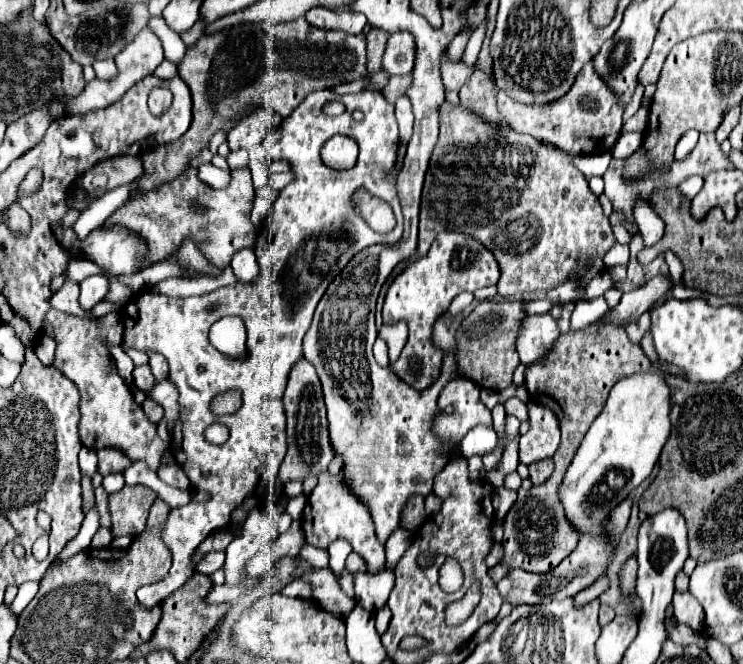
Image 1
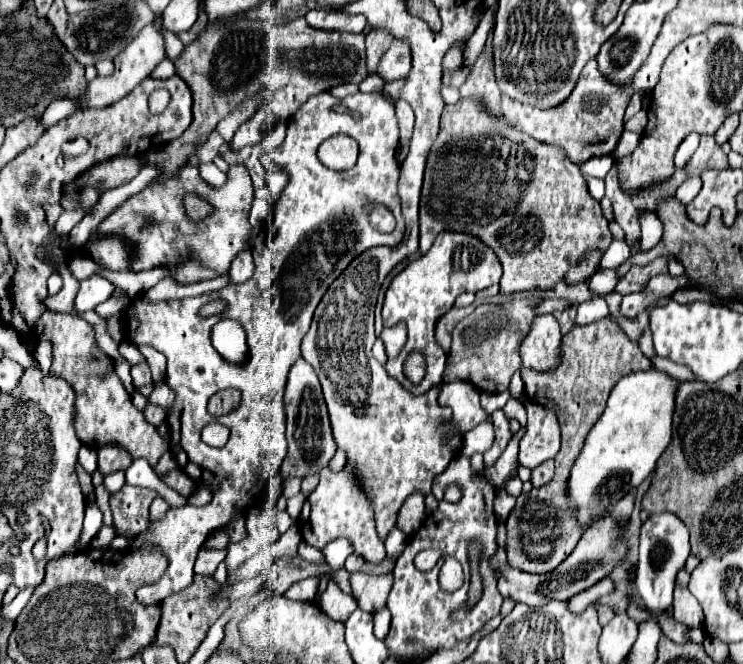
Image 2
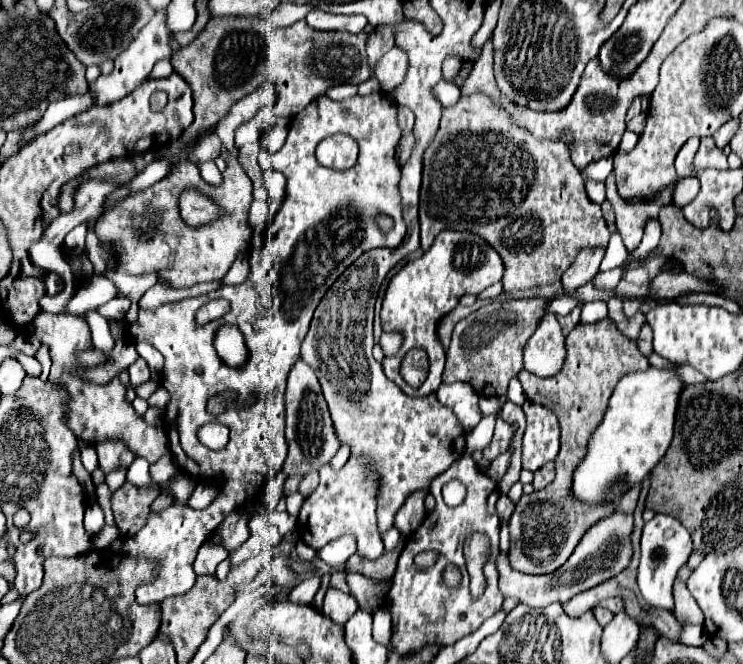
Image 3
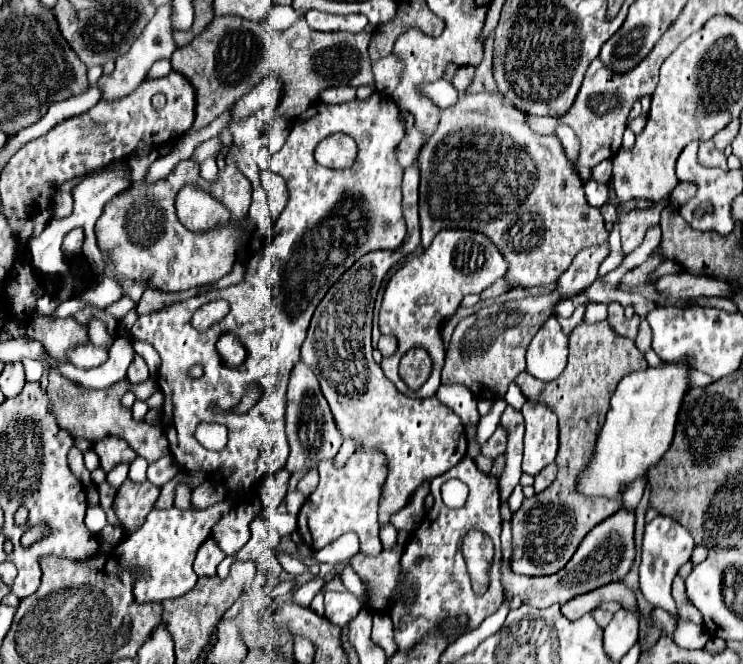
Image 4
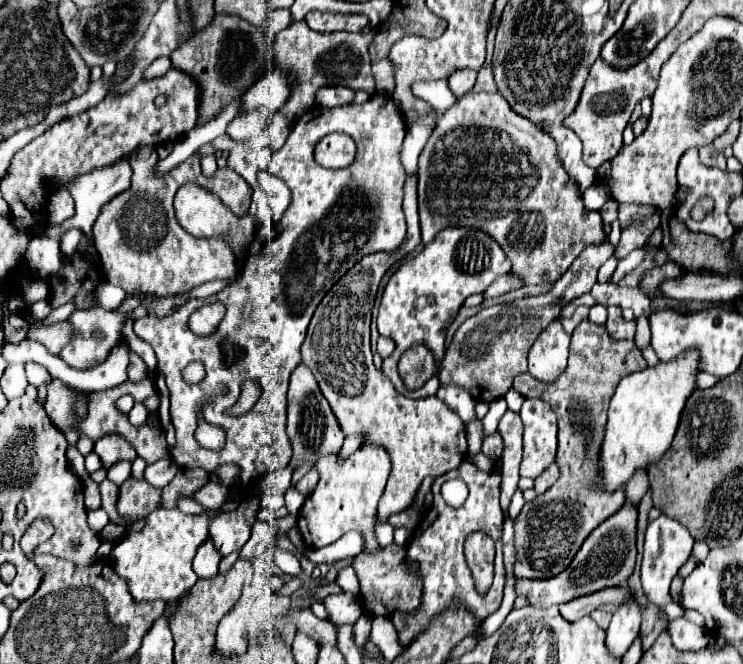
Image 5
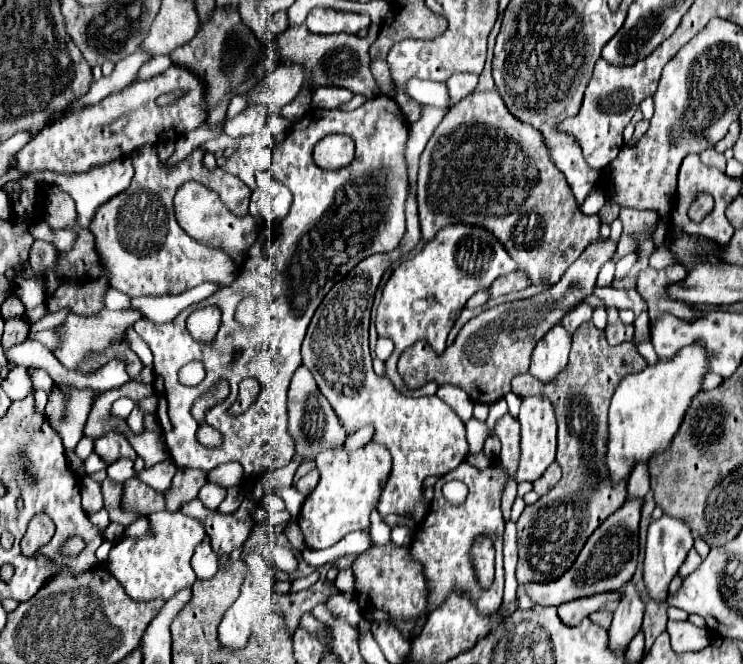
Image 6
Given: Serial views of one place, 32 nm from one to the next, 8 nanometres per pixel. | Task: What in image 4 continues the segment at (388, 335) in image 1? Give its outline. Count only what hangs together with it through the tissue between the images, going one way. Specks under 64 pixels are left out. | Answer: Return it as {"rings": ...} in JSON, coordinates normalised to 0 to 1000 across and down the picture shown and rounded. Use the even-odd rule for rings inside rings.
{"rings":[[[511,506],[509,527],[511,527],[514,536],[528,536],[533,530],[533,509],[528,509],[528,506]]]}

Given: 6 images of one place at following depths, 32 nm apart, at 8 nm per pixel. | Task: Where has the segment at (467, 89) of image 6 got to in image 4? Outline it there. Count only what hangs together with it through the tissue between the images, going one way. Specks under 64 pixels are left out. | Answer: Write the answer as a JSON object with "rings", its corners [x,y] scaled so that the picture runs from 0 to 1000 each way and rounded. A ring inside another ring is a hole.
{"rings":[[[616,102],[614,111],[608,114],[606,127],[611,130],[611,136],[616,142],[624,142],[627,133],[635,127],[635,120],[638,120],[638,102]]]}

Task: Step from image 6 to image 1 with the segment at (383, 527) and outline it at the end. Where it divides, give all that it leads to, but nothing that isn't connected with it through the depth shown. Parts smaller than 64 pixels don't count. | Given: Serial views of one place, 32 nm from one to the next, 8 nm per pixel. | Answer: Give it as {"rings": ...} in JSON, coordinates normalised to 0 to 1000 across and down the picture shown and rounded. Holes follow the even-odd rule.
{"rings":[[[542,795],[533,797],[525,806],[518,819],[518,854],[521,858],[530,858],[533,849],[552,821],[553,809],[556,809],[555,803]]]}

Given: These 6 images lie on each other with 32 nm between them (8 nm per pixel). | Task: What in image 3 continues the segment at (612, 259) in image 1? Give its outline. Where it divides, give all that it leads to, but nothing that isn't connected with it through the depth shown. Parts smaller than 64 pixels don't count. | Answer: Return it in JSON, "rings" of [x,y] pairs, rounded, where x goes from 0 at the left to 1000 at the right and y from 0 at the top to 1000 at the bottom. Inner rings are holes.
{"rings":[[[826,349],[821,355],[821,367],[816,373],[816,386],[813,386],[810,398],[808,398],[808,410],[816,410],[816,407],[837,401],[843,389],[845,389],[845,380],[843,380],[843,373],[837,367],[837,358],[834,358],[832,349]]]}

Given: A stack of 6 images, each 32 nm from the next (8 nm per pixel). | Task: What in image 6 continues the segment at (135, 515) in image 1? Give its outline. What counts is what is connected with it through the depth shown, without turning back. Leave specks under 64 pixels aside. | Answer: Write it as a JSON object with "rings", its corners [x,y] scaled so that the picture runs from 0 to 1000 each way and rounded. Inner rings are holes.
{"rings":[[[178,720],[167,729],[167,765],[170,768],[183,768],[191,777],[202,777],[205,771],[215,771],[223,765],[221,747],[194,726]]]}

